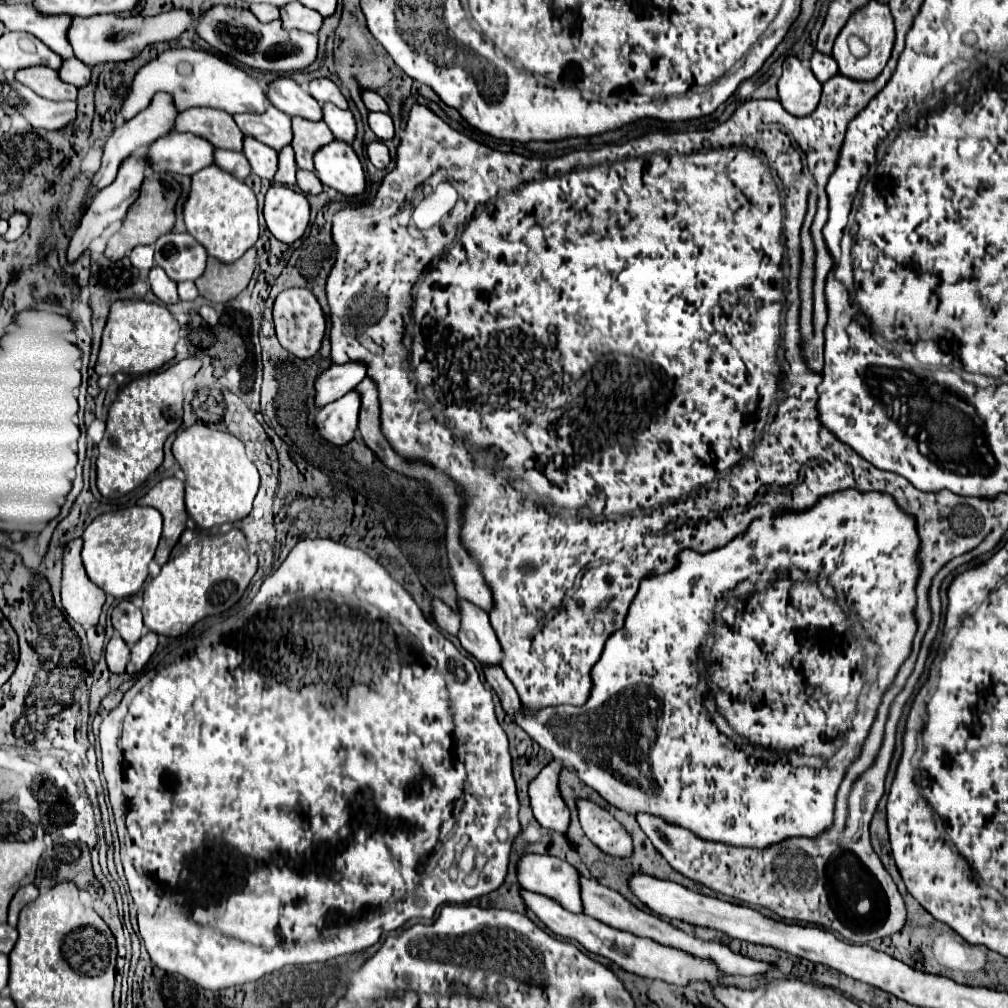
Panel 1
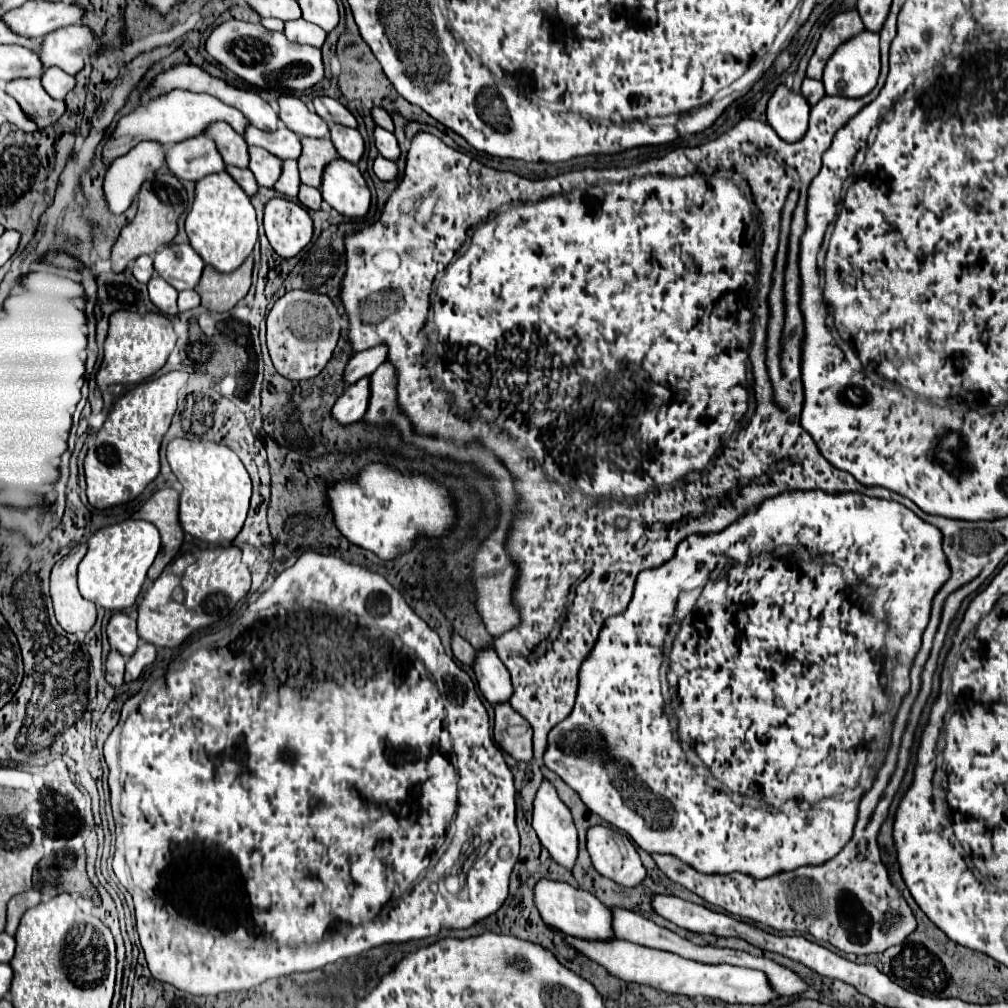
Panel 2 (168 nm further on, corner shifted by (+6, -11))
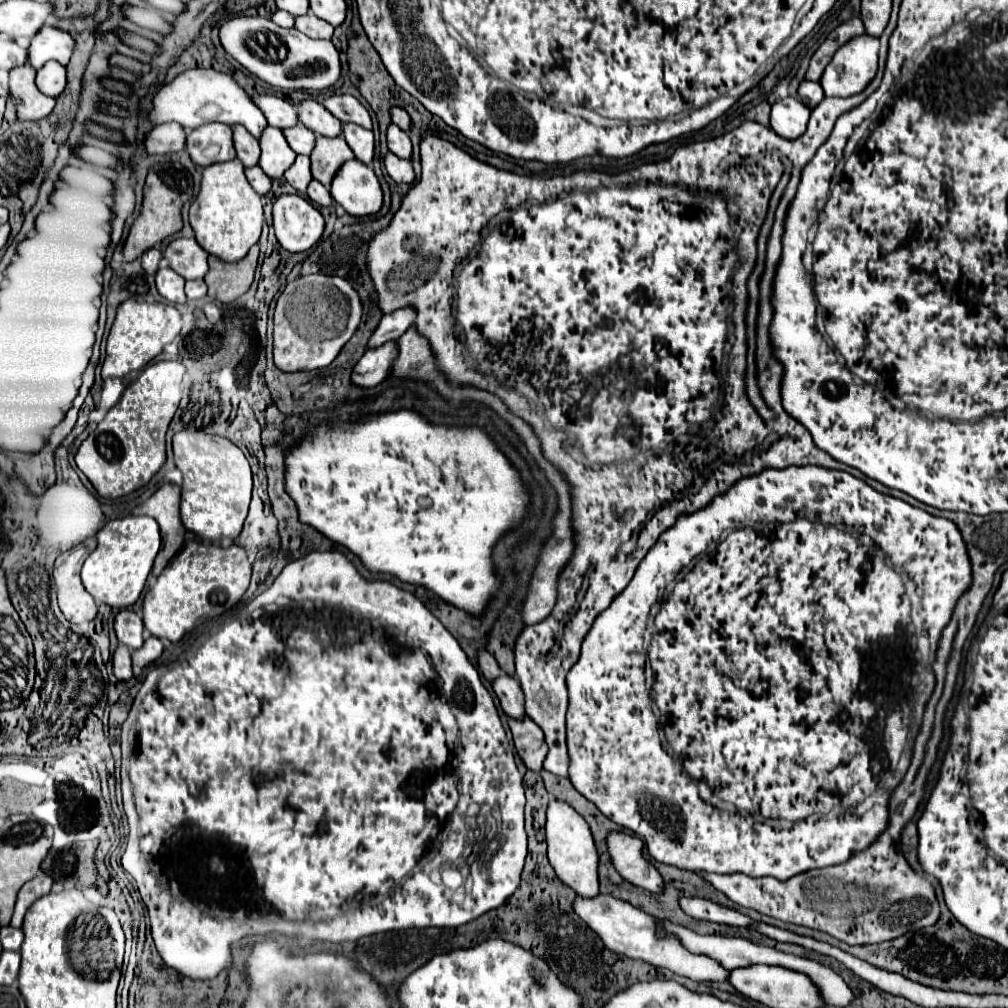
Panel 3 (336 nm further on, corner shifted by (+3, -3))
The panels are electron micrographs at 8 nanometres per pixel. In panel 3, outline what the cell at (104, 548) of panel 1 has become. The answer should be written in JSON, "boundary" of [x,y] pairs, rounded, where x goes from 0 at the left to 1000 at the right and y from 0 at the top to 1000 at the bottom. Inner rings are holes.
{"boundary":[[[123,513],[109,517],[97,527],[97,543],[85,555],[81,563],[81,578],[85,586],[99,598],[113,604],[125,604],[133,600],[145,580],[145,572],[151,564],[153,553],[159,545],[157,519],[149,513]]]}

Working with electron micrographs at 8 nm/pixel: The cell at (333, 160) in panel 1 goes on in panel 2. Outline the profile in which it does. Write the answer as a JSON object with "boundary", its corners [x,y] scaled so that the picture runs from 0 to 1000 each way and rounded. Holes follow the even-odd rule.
{"boundary":[[[342,158],[328,160],[320,170],[320,197],[342,215],[360,215],[368,203],[368,189],[354,164]]]}

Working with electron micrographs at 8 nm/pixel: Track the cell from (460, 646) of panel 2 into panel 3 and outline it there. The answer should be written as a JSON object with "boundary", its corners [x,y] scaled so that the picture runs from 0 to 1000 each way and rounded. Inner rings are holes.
{"boundary":[[[474,646],[474,660],[484,678],[490,678],[490,674],[494,674],[494,670],[498,670],[498,664],[494,662],[492,654],[484,646]]]}

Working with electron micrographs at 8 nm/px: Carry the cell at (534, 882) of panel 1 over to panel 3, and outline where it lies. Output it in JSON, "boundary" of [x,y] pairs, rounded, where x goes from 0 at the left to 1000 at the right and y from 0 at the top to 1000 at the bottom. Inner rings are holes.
{"boundary":[[[593,888],[587,892],[571,890],[569,904],[583,916],[585,922],[589,922],[595,928],[599,938],[609,945],[617,945],[627,951],[637,951],[651,959],[661,959],[661,961],[669,963],[671,967],[683,969],[692,975],[722,973],[722,969],[724,969],[724,963],[718,961],[712,953],[704,951],[702,947],[688,947],[688,945],[681,943],[681,939],[677,939],[673,930],[663,928],[663,926],[659,930],[653,930],[653,912],[649,908],[641,908],[637,902],[633,902],[617,892],[609,892],[605,888]]]}

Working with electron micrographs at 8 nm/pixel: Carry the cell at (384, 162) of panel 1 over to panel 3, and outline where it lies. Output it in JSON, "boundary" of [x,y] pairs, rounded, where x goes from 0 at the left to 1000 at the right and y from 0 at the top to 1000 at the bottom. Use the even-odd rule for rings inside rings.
{"boundary":[[[385,152],[385,154],[383,154],[381,164],[383,164],[385,174],[387,174],[393,182],[409,182],[411,176],[413,176],[413,174],[411,174],[411,168],[409,168],[409,162],[403,160],[403,158],[393,156],[391,152]]]}

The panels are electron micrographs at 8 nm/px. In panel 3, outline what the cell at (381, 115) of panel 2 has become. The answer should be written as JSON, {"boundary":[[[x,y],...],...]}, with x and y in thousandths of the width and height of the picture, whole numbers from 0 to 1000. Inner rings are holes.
{"boundary":[[[391,106],[389,108],[389,122],[393,122],[399,130],[407,130],[407,114],[401,110],[401,108],[397,108],[397,106]]]}

